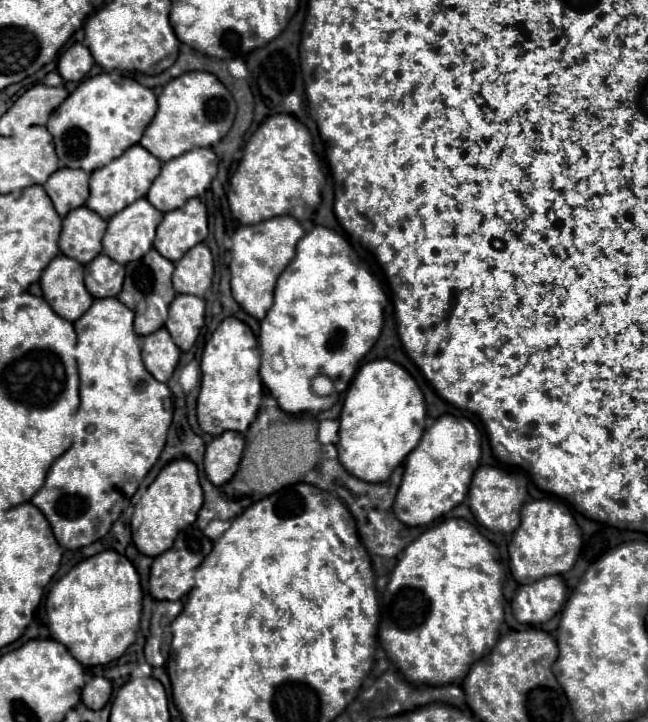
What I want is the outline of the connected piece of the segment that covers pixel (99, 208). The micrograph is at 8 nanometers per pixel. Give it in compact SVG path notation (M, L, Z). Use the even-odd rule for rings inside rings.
M132 145L128 147L118 159L110 161L108 165L92 171L90 175L90 197L86 201L86 207L96 211L102 219L110 219L124 207L132 205L140 197L144 197L152 185L152 181L158 177L162 163L154 159L142 145Z

